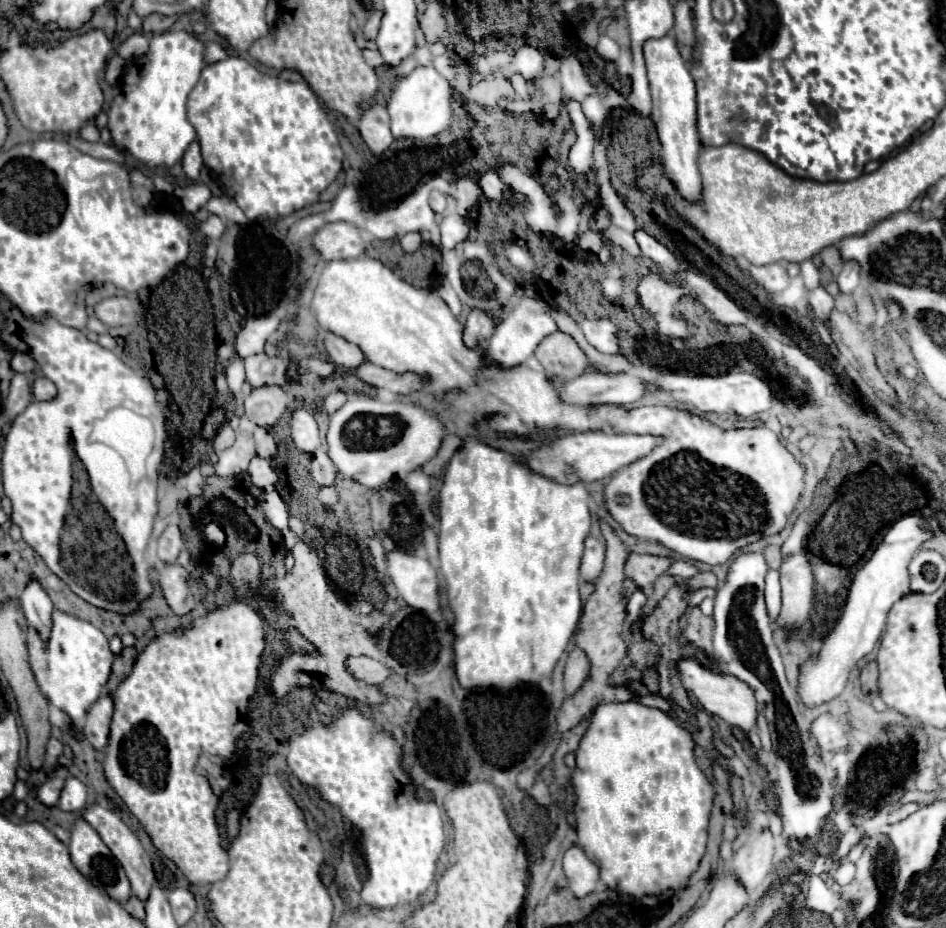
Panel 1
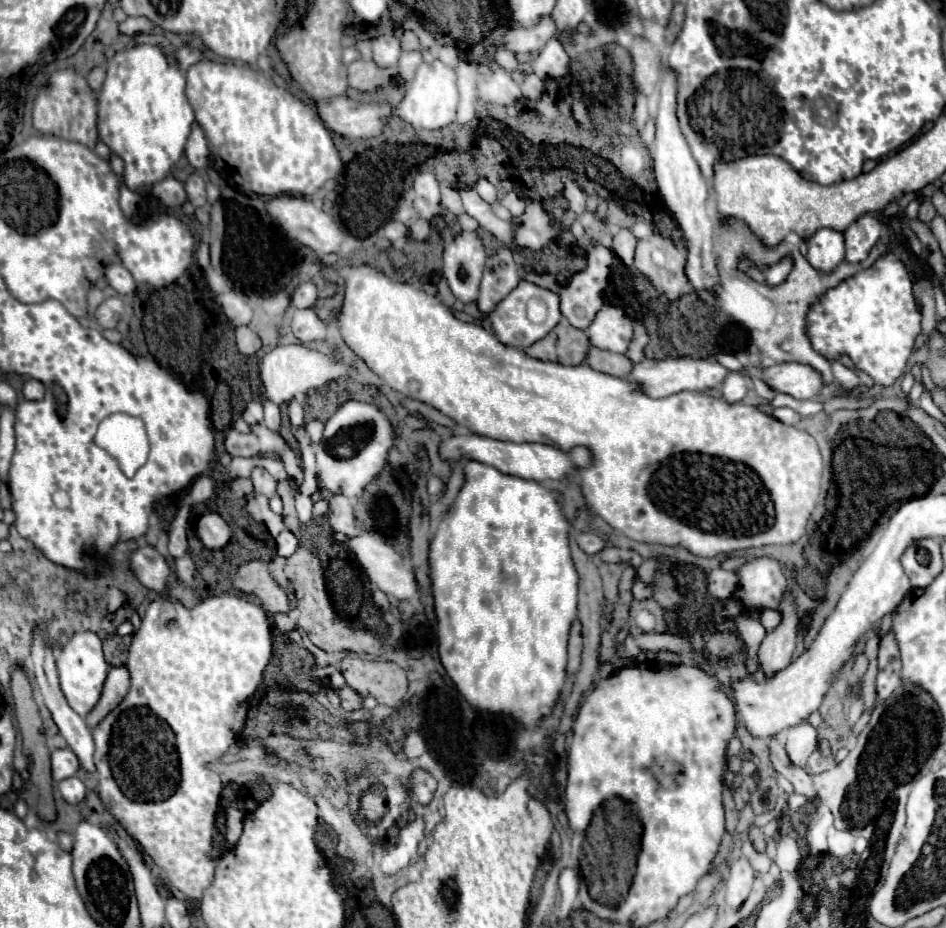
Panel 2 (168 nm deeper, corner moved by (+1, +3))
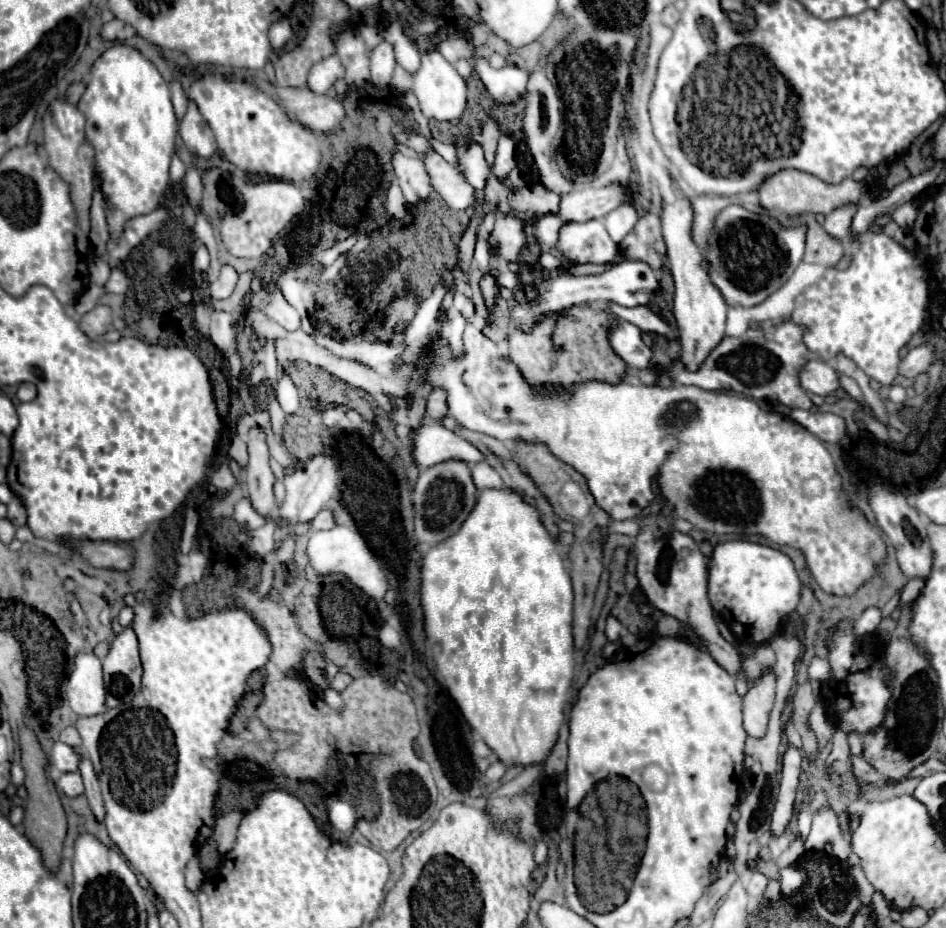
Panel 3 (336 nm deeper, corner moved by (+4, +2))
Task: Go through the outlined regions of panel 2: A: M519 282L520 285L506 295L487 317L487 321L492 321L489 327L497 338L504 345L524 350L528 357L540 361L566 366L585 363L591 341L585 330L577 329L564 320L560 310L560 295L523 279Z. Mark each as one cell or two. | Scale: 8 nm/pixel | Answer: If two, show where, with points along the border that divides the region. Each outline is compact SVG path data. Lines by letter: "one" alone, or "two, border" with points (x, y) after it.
A: two, border (563, 319), (542, 338), (522, 349)

